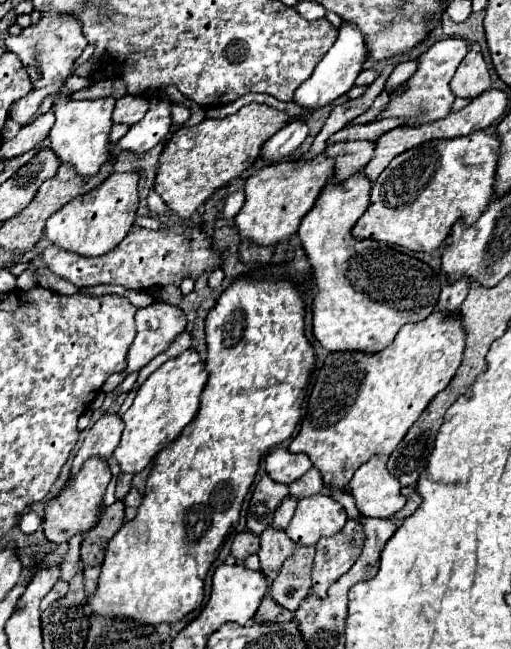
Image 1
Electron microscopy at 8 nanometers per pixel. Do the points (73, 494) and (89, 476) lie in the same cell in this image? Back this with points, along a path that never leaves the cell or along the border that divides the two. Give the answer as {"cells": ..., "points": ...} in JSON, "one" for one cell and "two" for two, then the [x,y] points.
{"cells":"one","points":[[81,487]]}

